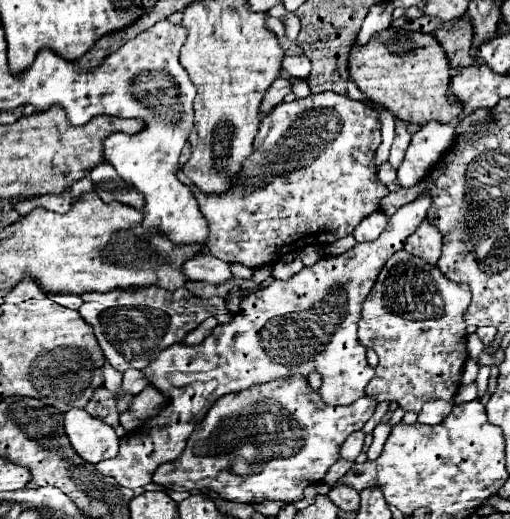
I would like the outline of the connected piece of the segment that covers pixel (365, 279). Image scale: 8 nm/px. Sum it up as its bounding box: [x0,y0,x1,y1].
[96,195,432,489]

